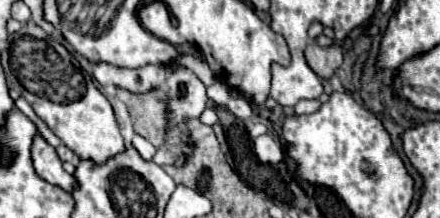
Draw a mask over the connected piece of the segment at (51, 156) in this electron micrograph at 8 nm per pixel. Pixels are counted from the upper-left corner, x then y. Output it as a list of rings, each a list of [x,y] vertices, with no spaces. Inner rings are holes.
[[[40,133],[34,135],[30,155],[32,155],[32,163],[34,163],[36,173],[38,173],[44,181],[62,187],[62,189],[68,191],[68,193],[72,191],[72,187],[76,185],[74,177],[62,169],[62,161],[58,159],[56,149],[54,149],[52,145],[48,145],[48,141],[46,141]]]

